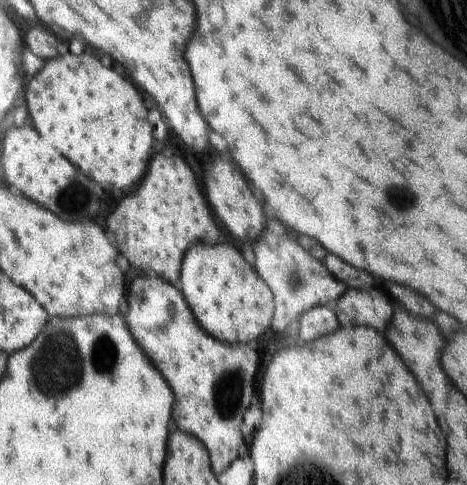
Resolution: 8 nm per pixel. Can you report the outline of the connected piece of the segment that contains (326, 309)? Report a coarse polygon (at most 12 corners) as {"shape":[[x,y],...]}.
{"shape":[[316,306],[303,313],[302,342],[339,331],[331,306]]}

